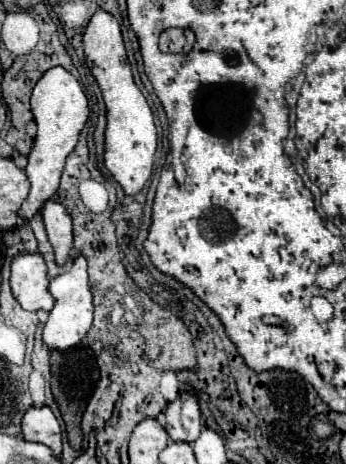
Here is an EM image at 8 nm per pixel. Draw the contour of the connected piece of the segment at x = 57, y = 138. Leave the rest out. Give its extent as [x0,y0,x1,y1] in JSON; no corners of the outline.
[19,65,89,219]

